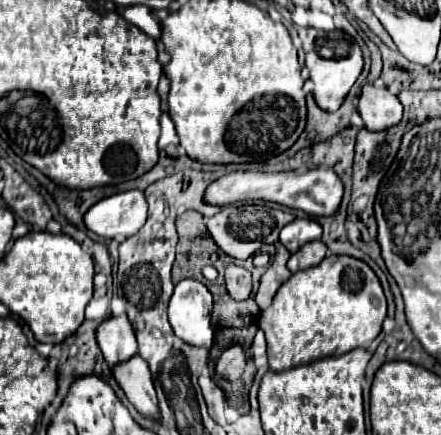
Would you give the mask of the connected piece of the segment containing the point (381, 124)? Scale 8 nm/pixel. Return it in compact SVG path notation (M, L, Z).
M366 83L360 93L358 113L364 119L366 129L382 131L402 119L402 103L390 91Z

